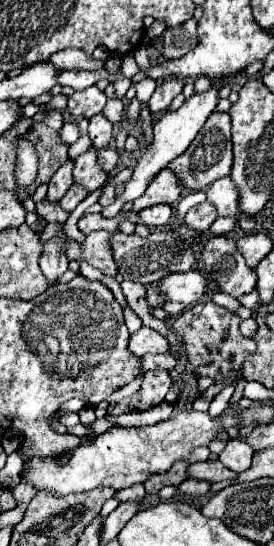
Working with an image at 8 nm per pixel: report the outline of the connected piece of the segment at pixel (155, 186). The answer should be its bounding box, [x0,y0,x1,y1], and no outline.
[134,168,182,212]

